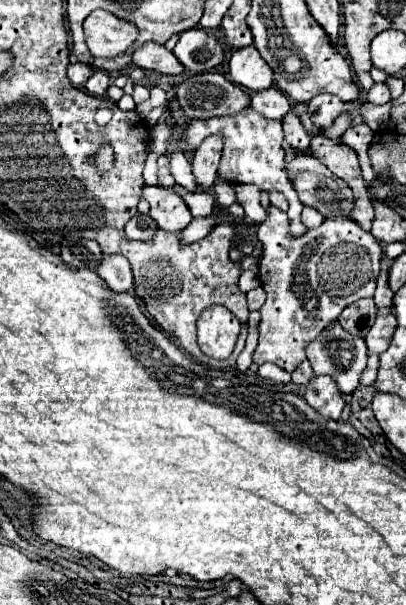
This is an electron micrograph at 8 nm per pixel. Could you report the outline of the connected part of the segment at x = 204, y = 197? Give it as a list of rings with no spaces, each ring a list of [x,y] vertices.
[[[175,186],[173,190],[185,200],[185,204],[189,206],[193,218],[201,218],[201,216],[211,216],[211,214],[213,214],[213,204],[215,204],[215,200],[213,200],[211,194],[207,194],[207,192],[193,192],[193,194],[191,194],[191,192],[187,192],[187,190],[181,188],[181,186]]]

